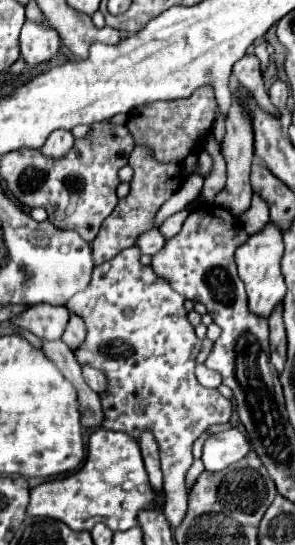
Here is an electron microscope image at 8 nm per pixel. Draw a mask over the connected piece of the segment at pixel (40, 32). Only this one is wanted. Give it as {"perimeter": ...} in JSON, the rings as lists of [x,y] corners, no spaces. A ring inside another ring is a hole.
{"perimeter":[[[27,20],[21,30],[21,56],[29,66],[53,58],[61,46],[59,32],[45,28],[41,22]]]}

